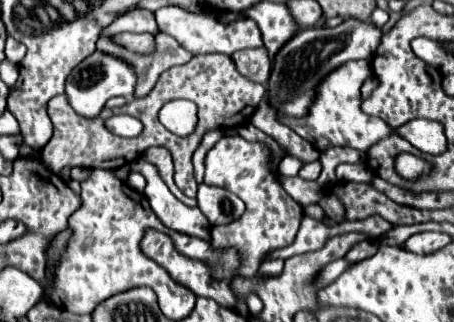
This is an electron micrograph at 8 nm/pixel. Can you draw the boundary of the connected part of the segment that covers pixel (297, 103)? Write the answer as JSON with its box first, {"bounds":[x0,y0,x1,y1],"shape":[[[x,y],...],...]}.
{"bounds":[267,18,383,118],"shape":[[[349,18],[341,22],[337,28],[307,28],[301,30],[293,40],[289,40],[281,52],[275,58],[273,72],[267,80],[269,88],[269,102],[275,106],[275,110],[301,118],[309,110],[309,104],[315,96],[315,84],[325,74],[335,70],[337,66],[349,62],[349,60],[373,60],[377,46],[381,44],[383,32],[373,22],[361,22],[355,18]]]}

